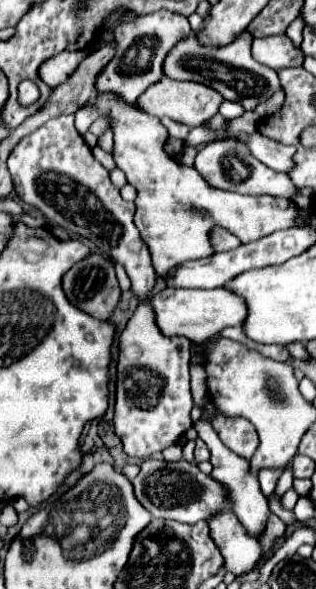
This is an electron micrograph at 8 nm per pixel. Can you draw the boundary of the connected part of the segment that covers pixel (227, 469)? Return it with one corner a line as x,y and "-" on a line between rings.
197,421
195,427
197,427
199,437
207,443
207,447
209,447
209,451
211,451
211,463
213,463
211,475
227,487
229,499
233,501
233,513
237,515
237,519
241,521
241,525
247,529
247,533
249,533
251,537
259,539
259,535
265,531
265,525
267,525
267,519
269,519
271,513
269,513
269,503
267,503
267,499
263,497
263,493
261,493
261,489
259,489
257,477
249,471
249,461
243,459
243,457
239,457
239,455
235,455
231,449
227,449
227,447
221,443
219,435
215,433
215,429
211,427
209,421

